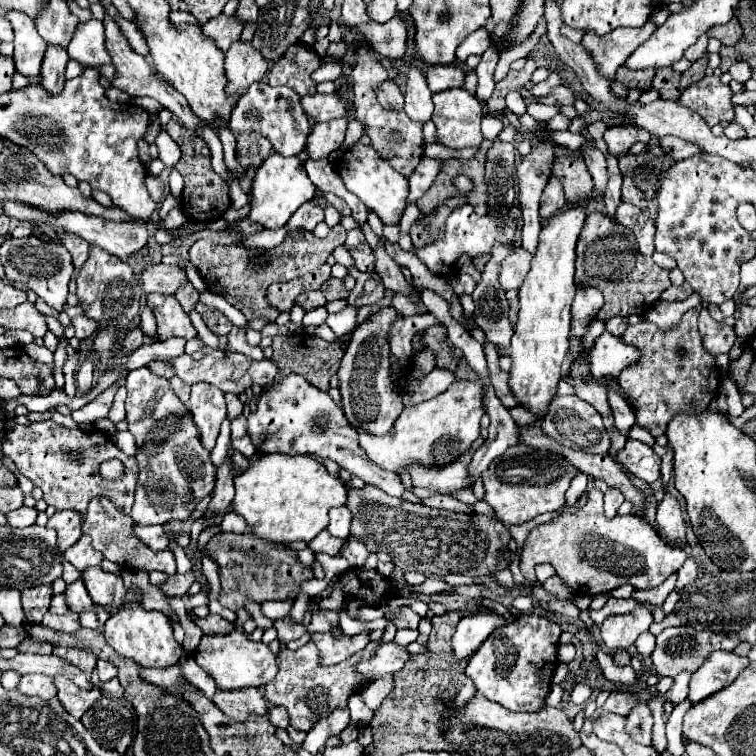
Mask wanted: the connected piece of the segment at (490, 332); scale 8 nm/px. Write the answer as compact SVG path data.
M497 246L493 248L491 260L483 270L483 278L477 284L473 296L475 302L475 322L485 332L491 344L499 348L509 348L513 326L507 318L507 298L505 290L499 284L499 264L511 254L511 246Z

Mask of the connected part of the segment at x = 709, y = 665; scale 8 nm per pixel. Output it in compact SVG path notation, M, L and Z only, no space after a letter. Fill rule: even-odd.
M713 652L709 660L701 664L697 672L691 674L689 680L689 702L697 704L725 686L733 684L743 668L749 666L749 658L741 658L733 652Z

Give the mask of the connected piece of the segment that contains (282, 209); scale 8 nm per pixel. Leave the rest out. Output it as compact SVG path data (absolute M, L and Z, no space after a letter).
M303 150L299 156L281 156L281 154L271 154L263 166L257 170L255 180L253 180L253 202L251 202L251 212L249 220L259 222L267 230L277 230L287 224L287 220L293 216L293 212L303 204L315 198L317 188L313 188L313 182L309 180L305 172L305 160L309 158L307 150Z

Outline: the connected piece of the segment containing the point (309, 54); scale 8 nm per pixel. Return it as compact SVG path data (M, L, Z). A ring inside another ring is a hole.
M293 44L285 56L273 64L267 74L267 82L271 86L289 86L301 96L313 94L315 82L311 80L311 72L315 72L319 66L321 58L313 50L301 44Z

